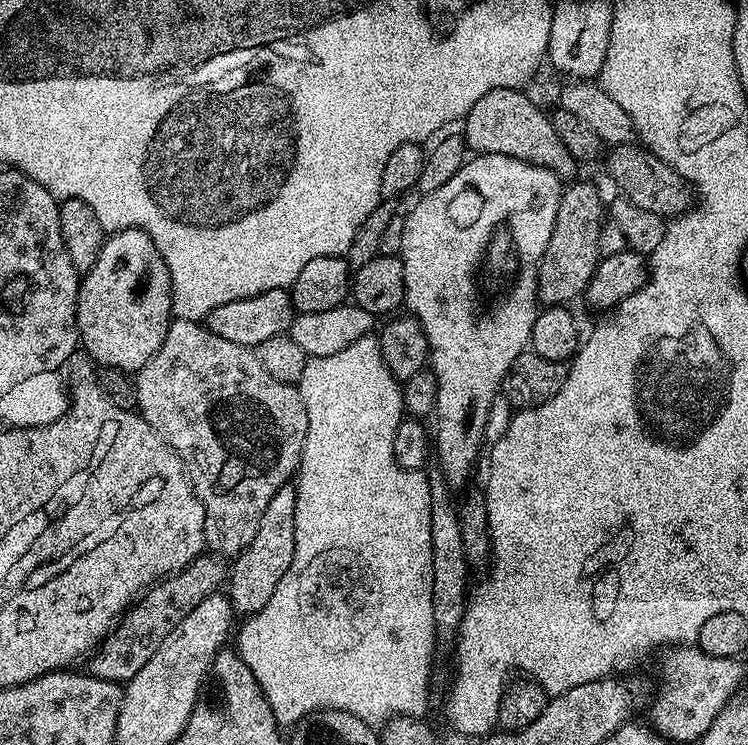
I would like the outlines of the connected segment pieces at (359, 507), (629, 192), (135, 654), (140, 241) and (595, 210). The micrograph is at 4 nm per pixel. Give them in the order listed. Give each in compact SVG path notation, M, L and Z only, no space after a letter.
M369 334L350 342L338 354L314 356L309 359L298 385L306 406L308 433L300 455L300 466L294 477L296 505L294 506L294 562L282 574L278 590L260 612L247 617L240 628L238 655L250 666L264 697L270 702L277 725L295 726L312 712L333 708L349 712L373 726L383 725L393 718L420 718L428 708L428 679L432 676L432 651L438 648L436 626L432 617L432 554L430 528L430 486L425 473L402 468L394 458L394 438L405 415L401 381L386 366L379 339Z
M639 143L617 144L608 156L608 176L620 187L619 195L665 218L675 218L689 211L694 204L694 192L688 181L684 180L666 162Z
M215 554L196 556L181 572L177 572L149 587L125 611L112 631L100 641L98 647L91 653L87 661L87 675L99 680L115 680L127 682L150 662L150 654L202 602L202 598L210 598L215 592L221 591L226 580L226 560Z
M127 228L111 233L105 239L94 266L83 273L80 282L76 303L76 328L80 332L83 351L87 352L97 365L135 374L142 366L146 366L146 362L150 362L150 358L154 358L173 319L170 270L162 254L158 254L158 246L154 246L151 236L140 228Z
M572 184L563 189L560 193L560 205L558 206L558 218L556 219L556 225L554 226L554 234L550 234L550 246L546 246L546 254L540 260L540 278L538 281L538 296L541 301L544 302L572 302L572 300L577 296L577 298L583 297L585 290L588 289L588 283L590 278L596 270L596 265L600 263L602 257L600 255L600 232L604 229L606 223L606 200L600 197L600 192L592 184Z

